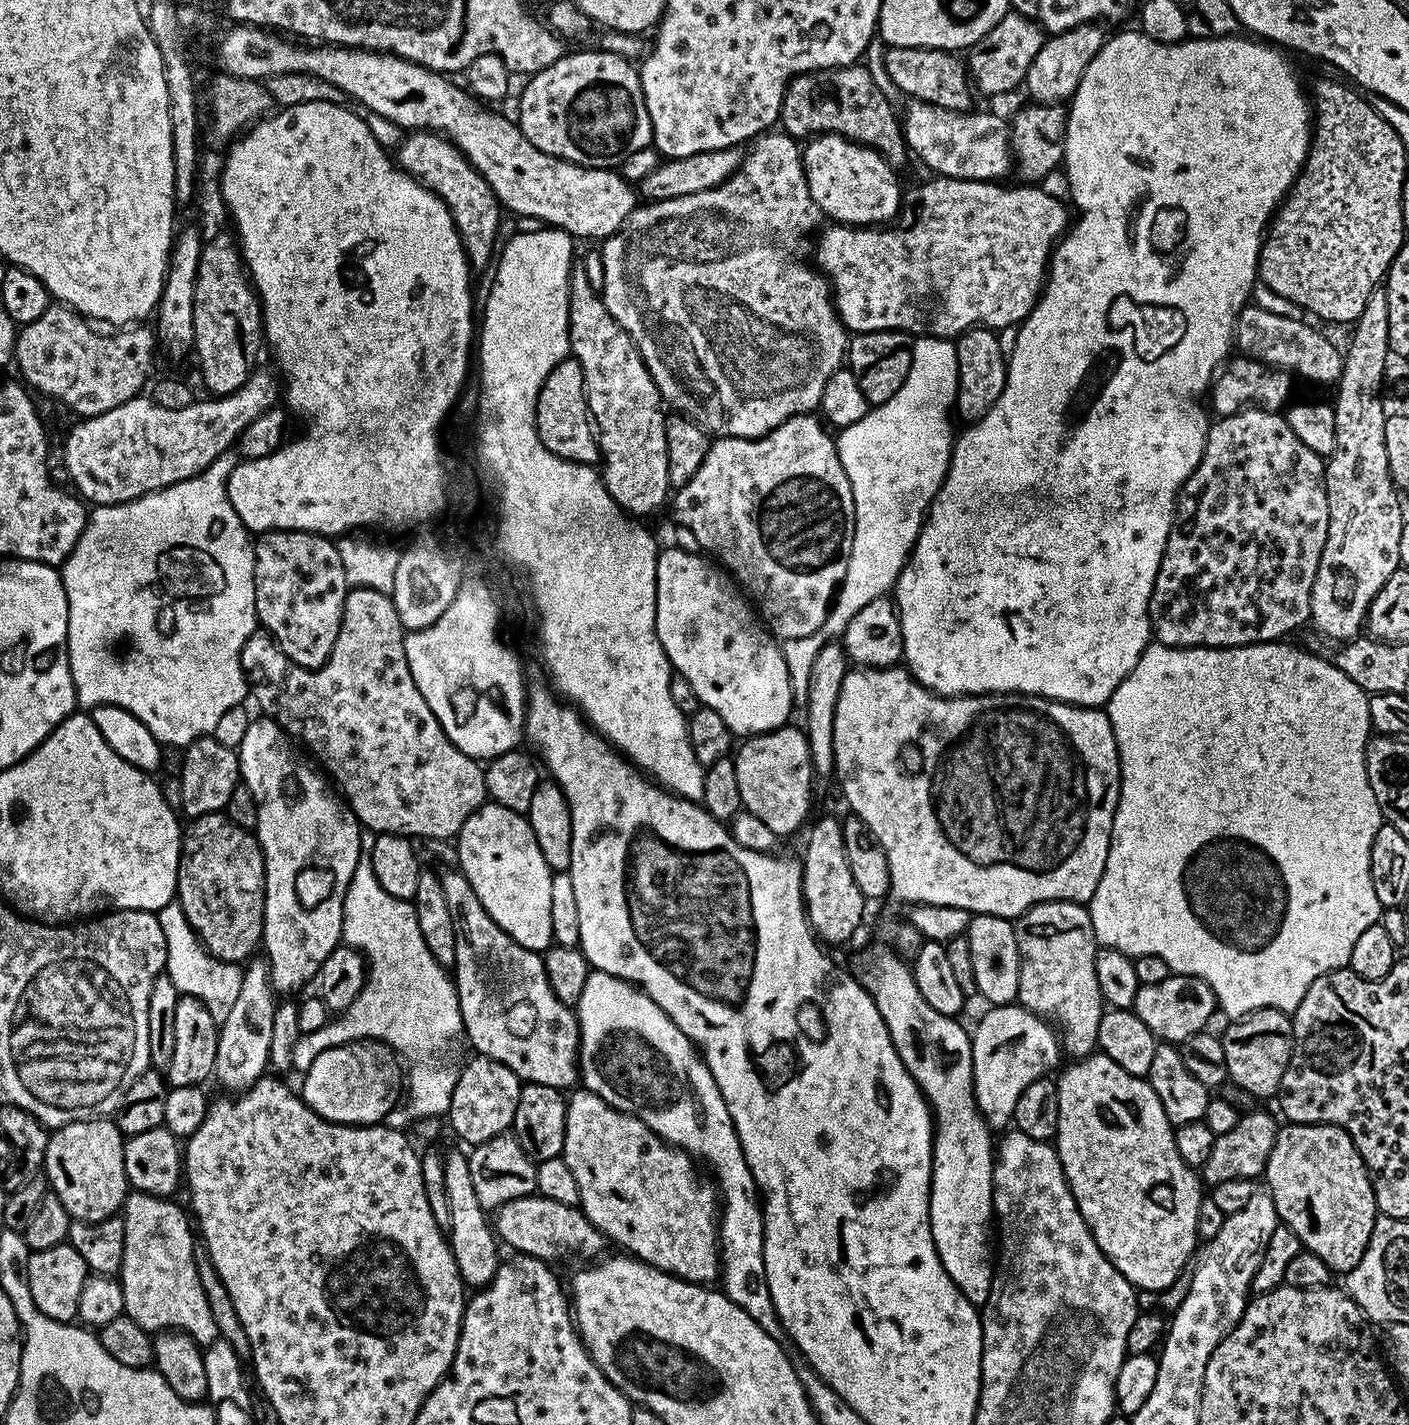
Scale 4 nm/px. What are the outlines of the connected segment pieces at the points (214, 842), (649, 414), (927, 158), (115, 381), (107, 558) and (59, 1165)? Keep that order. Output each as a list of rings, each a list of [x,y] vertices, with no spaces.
[[[211,812],[189,819],[183,829],[180,838],[180,865],[176,875],[176,895],[180,909],[186,914],[190,926],[196,931],[196,936],[200,939],[204,949],[214,958],[224,960],[228,964],[240,964],[247,961],[253,955],[252,952],[261,947],[264,935],[264,852],[260,849],[260,841],[257,840],[255,831],[238,826],[224,812]]]
[[[573,263],[570,270],[570,278],[568,279],[568,347],[570,349],[571,359],[576,360],[580,364],[582,370],[582,378],[584,379],[584,401],[588,404],[588,414],[594,425],[596,434],[596,444],[600,447],[600,460],[602,467],[602,479],[606,490],[610,494],[610,498],[614,498],[614,502],[619,508],[636,518],[644,518],[640,516],[648,516],[651,512],[656,512],[660,507],[665,507],[666,501],[670,496],[668,486],[668,467],[666,466],[666,408],[660,399],[660,391],[654,382],[654,378],[650,378],[650,374],[646,370],[646,366],[642,362],[642,358],[638,354],[638,350],[634,346],[634,342],[630,338],[630,334],[626,334],[626,330],[622,330],[622,326],[618,326],[618,322],[614,322],[614,318],[610,314],[610,310],[606,310],[603,295],[598,294],[598,289],[590,286],[590,282],[586,279],[586,270],[583,263]]]
[[[909,99],[908,109],[902,112],[902,127],[904,141],[911,155],[916,156],[928,168],[933,168],[936,176],[952,176],[955,180],[987,180],[999,181],[999,176],[1010,172],[1012,159],[1012,141],[1010,139],[1010,124],[1007,119],[995,116],[992,112],[955,112],[939,108],[937,104],[927,104],[921,100]]]
[[[52,302],[42,318],[34,318],[34,322],[17,331],[14,349],[14,364],[24,375],[23,383],[65,404],[80,418],[106,414],[106,410],[114,410],[114,406],[141,395],[140,387],[149,383],[148,371],[158,353],[158,341],[151,327],[128,326],[113,331],[113,336],[103,336],[91,327],[95,328],[79,312]]]
[[[224,463],[211,464],[205,472],[191,476],[189,480],[171,484],[137,500],[93,507],[78,546],[74,546],[62,565],[68,603],[68,665],[74,678],[77,705],[84,710],[97,708],[100,704],[124,708],[134,714],[134,718],[138,718],[138,722],[142,722],[142,726],[146,726],[161,745],[173,744],[185,749],[198,737],[211,736],[214,726],[218,726],[218,718],[222,718],[226,710],[244,704],[249,695],[240,655],[242,646],[246,646],[246,638],[250,638],[258,628],[254,598],[254,540],[228,501],[228,478],[233,465]]]
[[[112,1118],[70,1122],[49,1135],[42,1172],[48,1177],[51,1195],[66,1206],[73,1221],[97,1224],[123,1209],[130,1191],[124,1161],[125,1139]]]

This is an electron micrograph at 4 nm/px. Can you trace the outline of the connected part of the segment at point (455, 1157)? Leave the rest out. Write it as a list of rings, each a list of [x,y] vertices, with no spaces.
[[[462,1151],[444,1156],[446,1174],[446,1198],[450,1198],[450,1226],[446,1229],[446,1239],[452,1248],[458,1274],[469,1289],[479,1290],[489,1284],[502,1263],[502,1256],[496,1253],[498,1237],[490,1223],[489,1213],[484,1211],[482,1202],[474,1190],[474,1177],[470,1175],[470,1162]]]

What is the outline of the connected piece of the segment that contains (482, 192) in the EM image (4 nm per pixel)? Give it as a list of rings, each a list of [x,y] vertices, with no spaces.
[[[416,130],[405,135],[398,145],[398,163],[405,172],[415,176],[421,184],[442,198],[442,202],[450,210],[464,243],[464,253],[468,256],[469,265],[473,269],[484,268],[494,256],[492,243],[496,240],[496,231],[500,228],[500,212],[502,205],[496,199],[494,190],[474,170],[474,166],[460,153],[451,140],[427,130]]]

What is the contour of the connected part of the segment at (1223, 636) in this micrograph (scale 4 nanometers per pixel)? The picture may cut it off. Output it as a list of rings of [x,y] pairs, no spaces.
[[[1249,406],[1232,416],[1222,416],[1217,424],[1207,429],[1204,453],[1196,463],[1190,478],[1181,488],[1176,501],[1176,515],[1172,517],[1170,534],[1152,597],[1148,603],[1148,616],[1152,619],[1153,637],[1172,648],[1236,648],[1240,644],[1267,644],[1279,641],[1287,632],[1307,625],[1310,620],[1310,594],[1314,578],[1318,574],[1318,562],[1322,558],[1324,543],[1328,537],[1328,492],[1324,489],[1325,461],[1310,446],[1298,439],[1290,430],[1287,419],[1280,412],[1267,412],[1265,408]]]

